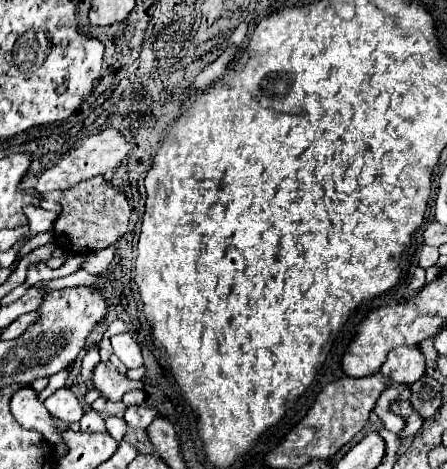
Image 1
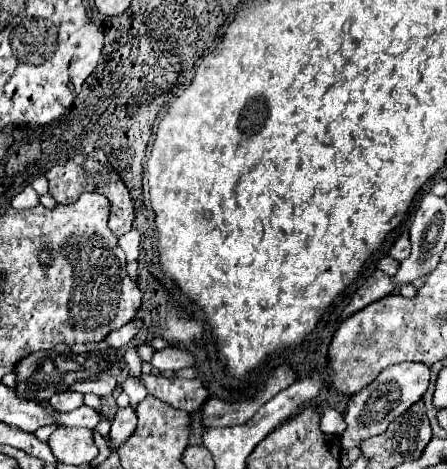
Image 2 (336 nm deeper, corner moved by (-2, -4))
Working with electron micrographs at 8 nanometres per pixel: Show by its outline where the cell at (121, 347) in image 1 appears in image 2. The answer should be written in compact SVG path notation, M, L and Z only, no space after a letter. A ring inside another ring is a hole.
M167 347L167 349L161 349L161 351L153 353L151 365L159 373L177 371L177 369L183 369L183 367L191 367L193 365L193 355L189 355L187 351L175 349L175 347Z

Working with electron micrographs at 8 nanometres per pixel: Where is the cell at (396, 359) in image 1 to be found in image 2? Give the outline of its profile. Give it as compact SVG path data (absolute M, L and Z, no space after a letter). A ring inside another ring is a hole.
M405 361L387 367L373 383L369 383L369 387L365 387L365 391L359 391L357 395L351 397L345 411L347 431L345 435L341 435L343 449L351 449L373 435L381 435L397 415L405 413L413 403L417 403L423 397L427 385L429 385L429 367L423 363Z

